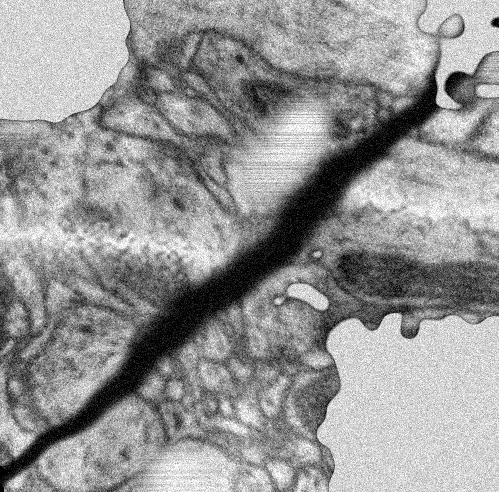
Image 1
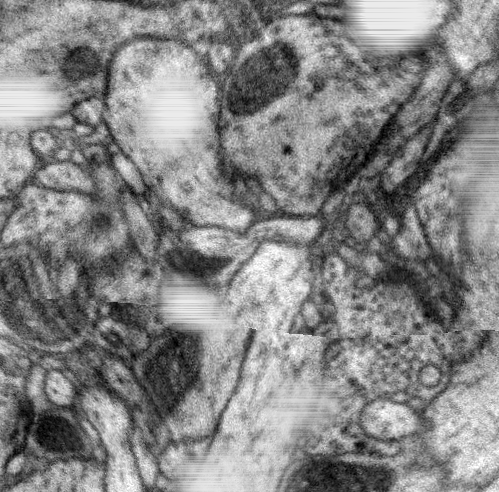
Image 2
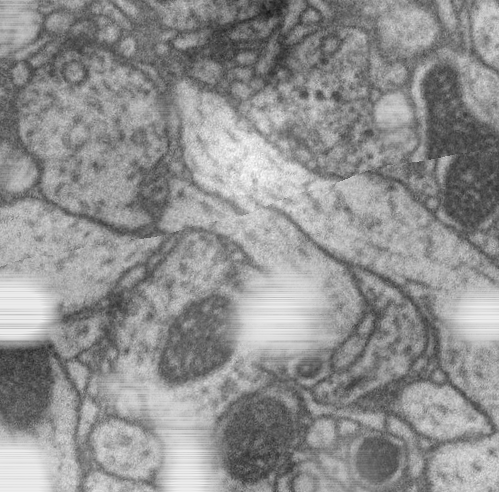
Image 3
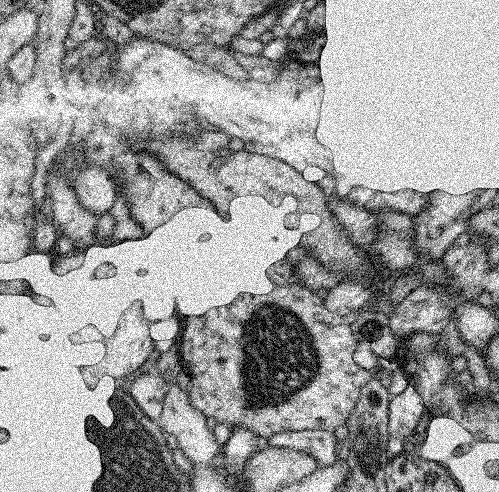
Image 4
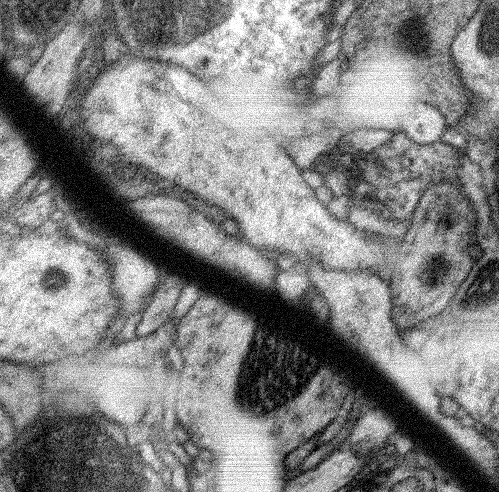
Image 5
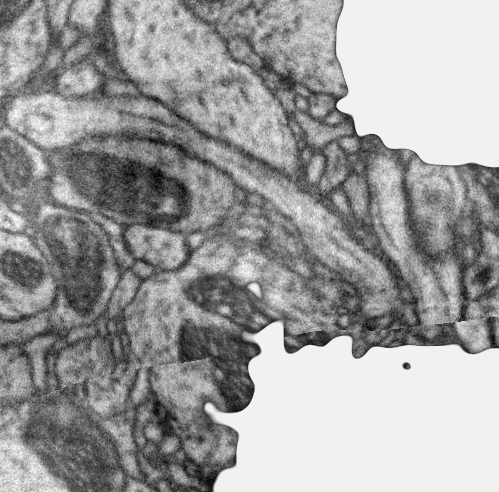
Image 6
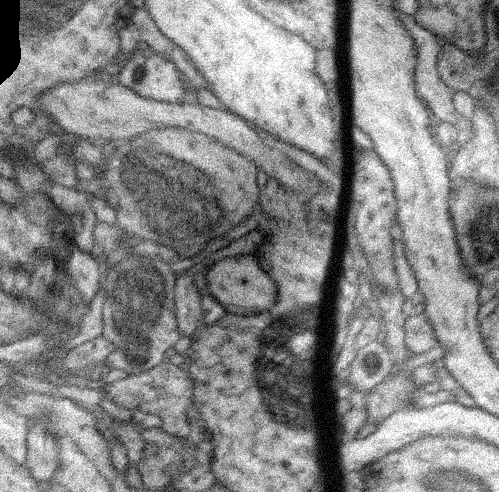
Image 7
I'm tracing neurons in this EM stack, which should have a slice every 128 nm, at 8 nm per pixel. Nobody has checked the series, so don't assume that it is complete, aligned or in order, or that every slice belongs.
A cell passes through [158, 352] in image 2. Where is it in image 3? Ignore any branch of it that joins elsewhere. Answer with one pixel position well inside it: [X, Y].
[324, 289]

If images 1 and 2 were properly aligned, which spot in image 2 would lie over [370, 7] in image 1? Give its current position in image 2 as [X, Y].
[487, 416]

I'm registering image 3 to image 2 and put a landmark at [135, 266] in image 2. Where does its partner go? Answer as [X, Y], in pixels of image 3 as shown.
[234, 302]

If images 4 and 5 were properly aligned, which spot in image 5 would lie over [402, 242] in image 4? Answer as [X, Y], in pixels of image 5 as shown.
[364, 338]

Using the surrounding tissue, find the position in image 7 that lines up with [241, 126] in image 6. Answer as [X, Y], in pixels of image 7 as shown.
[296, 139]

